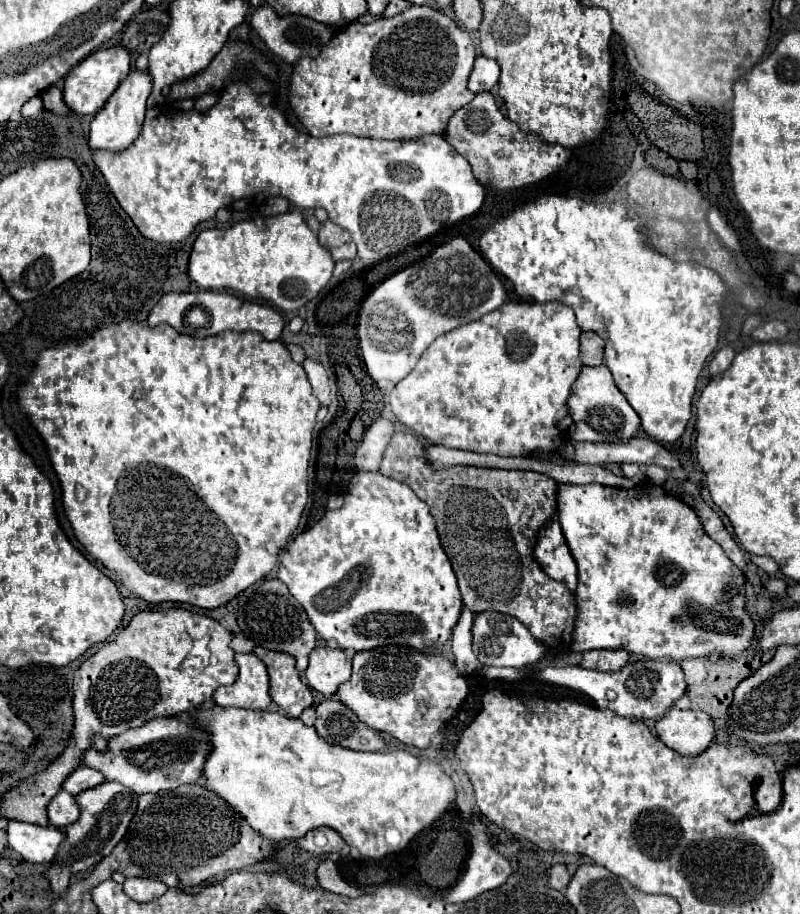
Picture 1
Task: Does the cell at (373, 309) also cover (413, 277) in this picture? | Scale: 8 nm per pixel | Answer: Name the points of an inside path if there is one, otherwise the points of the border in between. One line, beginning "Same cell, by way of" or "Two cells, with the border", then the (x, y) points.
Same cell, by way of (371, 304), (411, 271)

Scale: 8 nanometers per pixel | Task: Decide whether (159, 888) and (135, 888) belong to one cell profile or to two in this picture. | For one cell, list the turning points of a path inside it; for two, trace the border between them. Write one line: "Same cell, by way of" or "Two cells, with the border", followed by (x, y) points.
Same cell, by way of (147, 883)

